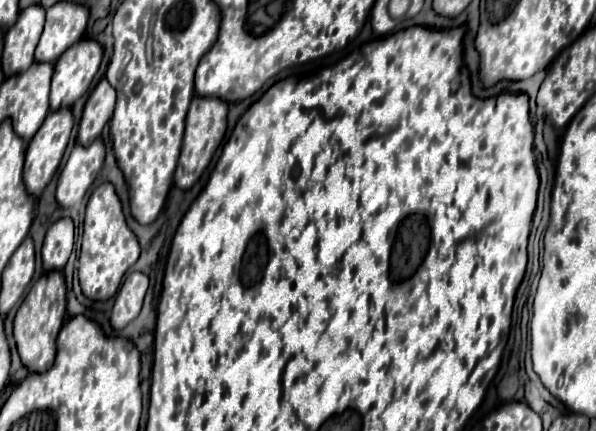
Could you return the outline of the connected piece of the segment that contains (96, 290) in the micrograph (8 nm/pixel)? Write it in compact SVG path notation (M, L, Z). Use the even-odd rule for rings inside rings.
M102 182L98 188L94 188L86 204L86 216L84 216L84 234L78 258L80 262L78 278L84 296L92 300L112 298L122 282L122 276L138 260L138 256L140 256L140 244L136 234L128 228L124 220L122 202L116 194L116 188L112 182Z

